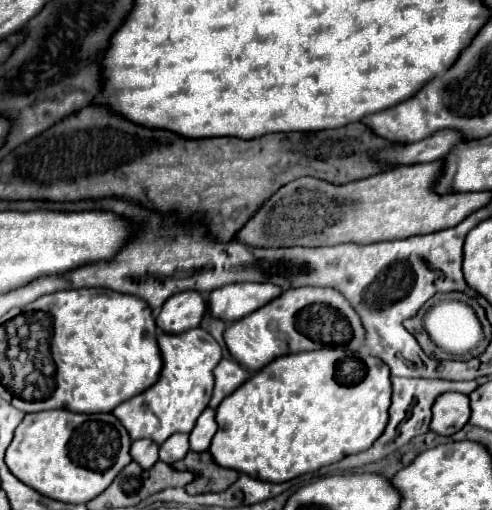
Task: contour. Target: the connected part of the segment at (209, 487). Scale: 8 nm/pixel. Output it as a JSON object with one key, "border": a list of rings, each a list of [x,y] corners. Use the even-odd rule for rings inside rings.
{"border":[[[190,451],[182,461],[174,463],[176,469],[186,469],[194,473],[194,481],[186,485],[188,493],[212,493],[212,491],[224,491],[228,485],[232,485],[238,479],[236,471],[222,469],[214,463],[212,455],[208,451],[194,453]]]}

